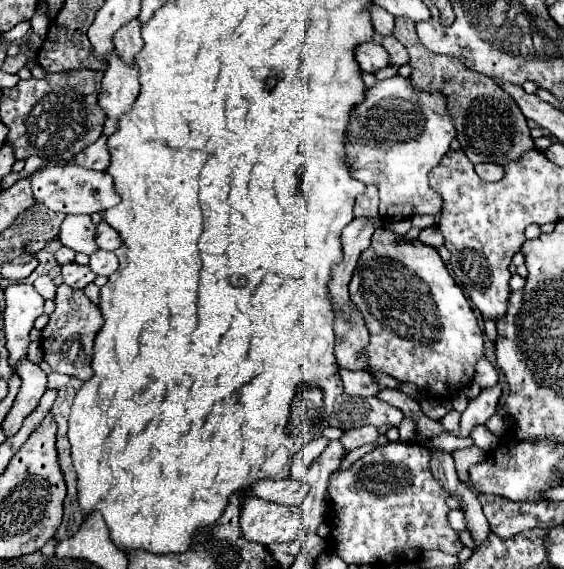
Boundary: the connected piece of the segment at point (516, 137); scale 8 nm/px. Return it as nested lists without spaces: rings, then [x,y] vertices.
[[[396,18],[396,40],[400,40],[408,54],[410,64],[414,68],[410,80],[420,90],[440,90],[448,98],[448,110],[456,124],[456,138],[470,158],[472,164],[480,162],[494,162],[494,164],[508,164],[510,160],[518,160],[528,150],[534,150],[534,142],[526,124],[524,114],[520,112],[518,104],[514,104],[512,96],[508,96],[502,88],[498,88],[488,76],[482,76],[470,68],[466,68],[460,60],[444,54],[434,54],[418,40],[416,28],[406,18]]]

